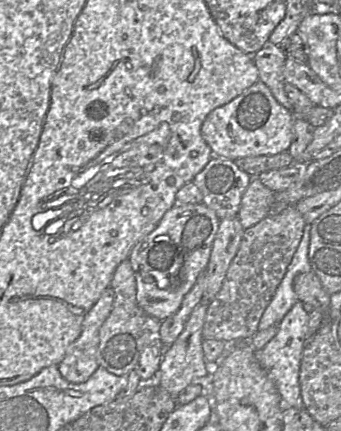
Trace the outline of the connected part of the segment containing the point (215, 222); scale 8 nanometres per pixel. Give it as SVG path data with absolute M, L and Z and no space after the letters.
M202 203L174 205L164 214L157 227L132 248L128 260L136 274L136 299L147 314L163 321L180 308L185 295L208 265L220 223L216 213Z

